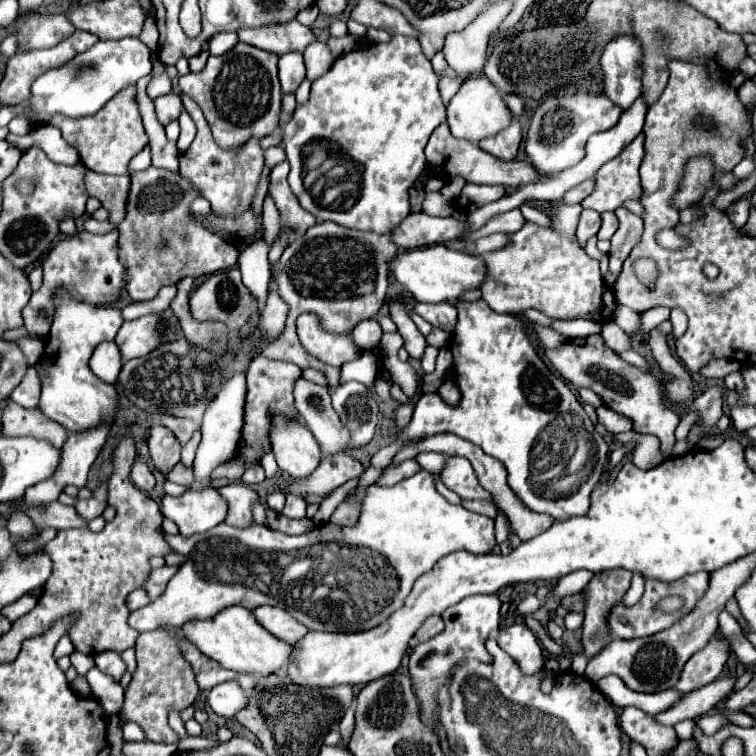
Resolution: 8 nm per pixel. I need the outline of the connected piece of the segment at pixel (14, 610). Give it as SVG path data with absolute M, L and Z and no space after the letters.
M25 594L23 598L7 604L1 614L7 616L7 618L11 618L11 620L17 620L17 618L21 618L23 614L27 614L35 604L37 604L37 596L35 596L35 594Z

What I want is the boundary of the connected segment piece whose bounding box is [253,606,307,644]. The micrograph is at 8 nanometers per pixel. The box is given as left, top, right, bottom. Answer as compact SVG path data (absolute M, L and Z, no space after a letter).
M259 606L253 610L253 616L267 632L271 632L275 638L279 638L287 644L297 642L307 632L307 628L303 624L295 622L295 618L291 618L291 614L287 614L285 610L279 610L275 606Z

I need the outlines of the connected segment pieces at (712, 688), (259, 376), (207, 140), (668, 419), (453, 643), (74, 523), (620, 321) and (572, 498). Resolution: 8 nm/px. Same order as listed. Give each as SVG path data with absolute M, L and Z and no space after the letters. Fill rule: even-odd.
M717 678L707 686L683 694L671 708L655 714L655 722L663 726L673 726L685 718L699 718L707 714L717 702L725 700L735 690L735 678Z
M255 358L249 368L247 368L247 402L245 402L245 426L243 426L243 438L239 442L237 456L227 464L219 466L215 470L213 478L229 478L229 480L239 480L243 470L255 462L259 462L261 454L267 452L269 446L269 428L271 428L271 414L275 410L297 416L295 406L293 406L293 382L295 378L301 376L301 370L295 364L289 362L279 362L279 360L269 360L269 358Z
M179 94L179 96L183 100L185 110L189 112L189 116L193 118L193 122L197 126L195 140L191 142L189 150L183 152L179 158L181 176L191 182L191 186L199 192L199 196L203 196L211 202L211 208L217 210L217 214L221 214L221 212L241 214L243 210L247 210L251 206L255 188L257 188L257 182L259 182L259 176L263 170L263 150L259 146L259 140L251 138L243 146L233 148L233 150L225 150L225 148L217 146L201 108L187 94Z
M593 334L587 338L571 338L559 350L545 350L553 368L575 388L587 386L595 390L605 406L633 420L637 432L655 434L661 440L661 454L665 458L673 456L675 446L675 428L679 426L679 414L665 402L665 392L661 388L659 378L653 372L643 372L637 366L623 362L611 348L605 346L601 334Z
M479 594L479 596L469 596L461 600L455 606L449 606L443 612L443 622L445 630L437 634L435 638L419 644L411 658L409 658L409 676L411 676L411 688L413 694L419 702L419 714L421 722L429 726L429 730L439 732L439 700L437 700L437 690L445 686L451 678L451 670L465 658L475 658L479 662L491 662L491 656L485 648L485 642L491 638L491 632L499 630L499 608L501 602L497 594Z
M53 502L53 506L45 510L25 510L31 520L37 526L43 528L57 528L57 530L67 530L67 528L85 528L87 522L77 514L75 506L63 506L59 502Z
M617 304L617 308L615 308L611 320L613 320L619 328L623 328L625 332L629 332L629 334L639 330L639 314L633 312L631 308L623 306L623 304Z
M459 300L455 308L459 316L447 348L453 354L453 372L455 372L455 382L461 390L461 402L459 406L449 406L437 392L423 394L415 404L415 412L409 426L397 430L397 438L405 442L405 440L427 438L439 432L453 432L463 440L473 442L475 446L479 446L483 452L497 458L505 466L509 488L529 510L537 514L547 514L555 520L583 516L589 510L589 494L599 482L603 468L607 464L609 446L603 444L603 438L595 432L591 418L581 408L579 400L569 390L565 380L555 376L539 358L537 350L533 348L527 336L525 328L529 320L525 316L495 314L483 300L477 302ZM577 446L579 448L585 446L585 460L573 460Z

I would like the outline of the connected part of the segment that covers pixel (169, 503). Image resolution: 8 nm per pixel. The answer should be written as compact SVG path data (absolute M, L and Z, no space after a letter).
M215 488L185 492L181 496L163 496L161 514L173 520L183 536L201 534L225 520L227 506L217 498Z

